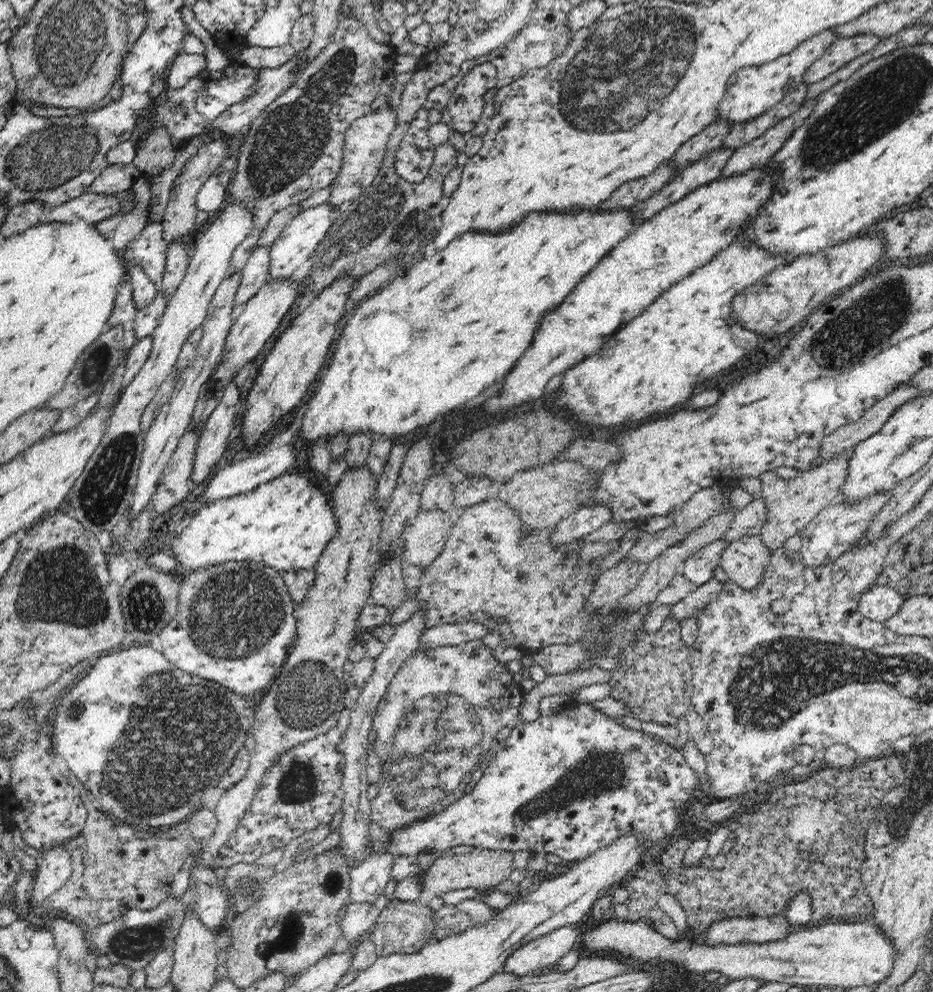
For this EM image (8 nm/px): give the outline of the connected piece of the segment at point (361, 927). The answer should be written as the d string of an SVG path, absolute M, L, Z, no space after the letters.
M351 903L341 918L341 936L354 941L376 922L380 910L373 903Z

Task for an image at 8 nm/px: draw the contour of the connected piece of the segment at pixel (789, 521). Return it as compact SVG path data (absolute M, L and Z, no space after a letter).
M853 448L844 450L842 454L830 458L828 462L818 464L818 466L811 466L795 478L787 480L778 477L774 471L764 472L762 476L759 476L763 484L759 496L764 498L766 511L768 511L768 520L766 520L762 534L759 536L771 553L777 548L783 547L788 538L795 536L798 531L808 527L810 520L824 508L838 501L840 495L842 495L841 486L845 483L847 464L852 453Z

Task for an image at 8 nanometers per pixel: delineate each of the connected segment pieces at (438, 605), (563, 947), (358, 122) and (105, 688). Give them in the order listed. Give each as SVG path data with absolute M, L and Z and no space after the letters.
M498 498L463 508L454 520L451 536L444 550L430 566L423 568L422 584L419 584L420 594L430 592L424 632L441 624L468 621L482 623L494 632L493 630L498 630L495 619L502 618L510 624L516 641L526 651L532 652L554 644L572 645L583 638L582 608L601 574L599 567L594 564L595 561L580 567L579 550L570 551L567 556L563 554L564 546L553 550L550 543L553 530L550 527L535 531L532 535L524 535L518 513Z
M585 921L562 926L520 946L504 961L504 972L516 976L533 975L538 968L552 969L572 948L577 947Z
M386 102L362 118L356 119L346 129L343 146L344 162L342 162L342 168L340 168L337 177L331 180L332 191L326 201L326 205L329 205L333 210L338 211L342 208L340 206L342 202L348 202L348 200L360 196L360 192L364 188L368 188L372 184L372 180L376 178L380 167L384 164L386 145L396 124L396 111L396 107L391 107Z
M138 646L138 648L130 648L130 650L122 650L122 652L96 656L96 658L98 660L94 660L92 668L88 670L86 676L75 685L71 685L56 703L51 724L54 737L52 752L60 754L64 758L64 762L68 764L71 773L84 784L86 789L90 790L92 796L96 796L96 800L100 802L106 817L112 821L114 826L121 826L124 823L143 828L162 826L160 828L166 835L172 825L184 821L201 807L200 802L206 798L207 791L211 787L217 786L222 774L230 768L240 746L245 746L244 740L248 738L246 732L248 732L248 728L252 728L255 721L256 706L250 698L236 696L234 691L228 690L218 682L190 676L187 672L174 668L172 663L164 658L163 652L156 652L150 646Z

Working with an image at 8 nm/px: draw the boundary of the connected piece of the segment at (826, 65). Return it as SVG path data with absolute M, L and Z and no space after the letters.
M858 34L852 38L837 39L818 61L808 67L803 77L804 84L820 82L854 58L873 50L881 40L874 34Z

